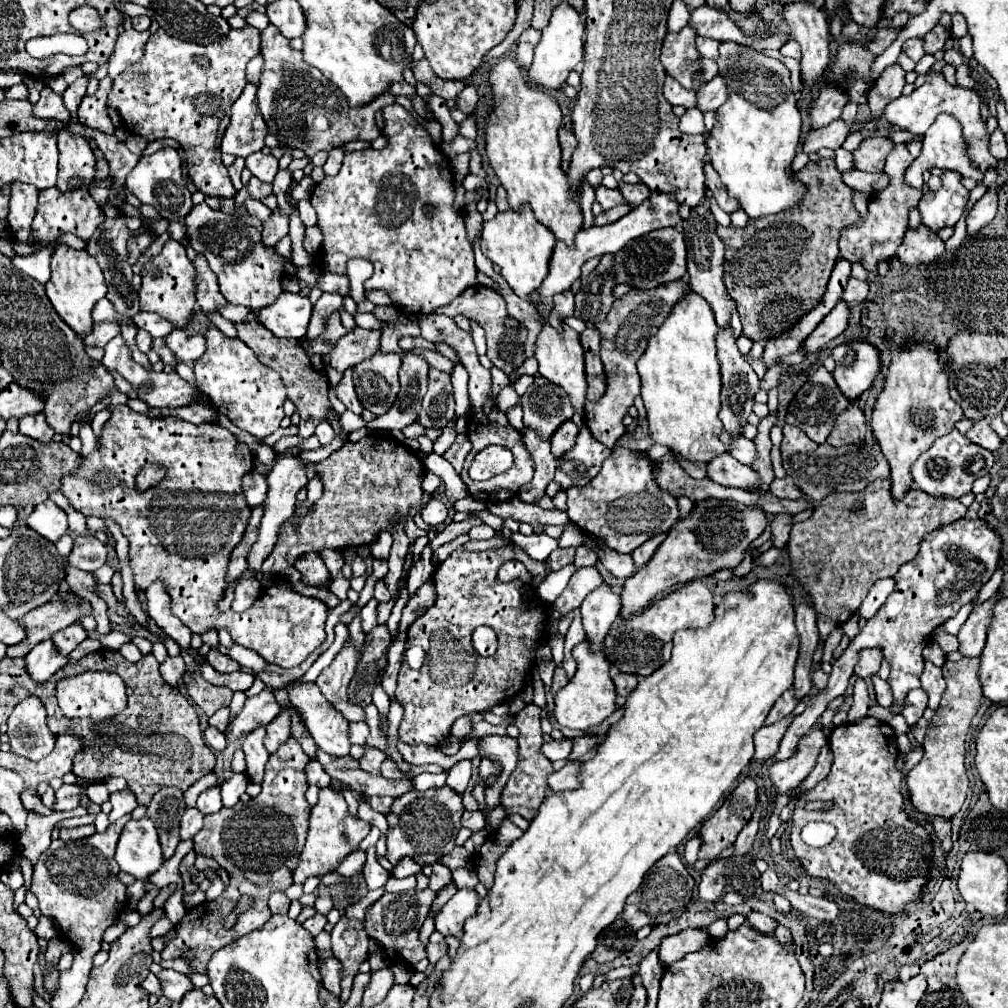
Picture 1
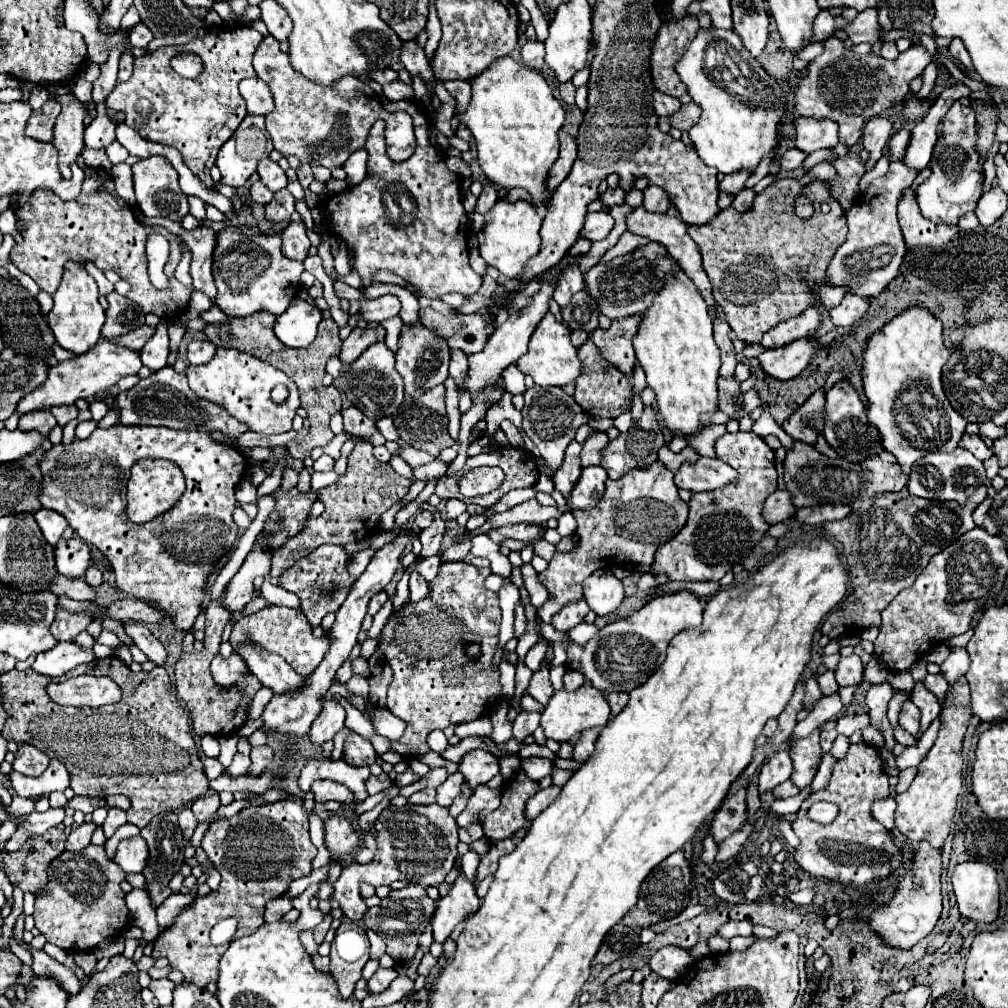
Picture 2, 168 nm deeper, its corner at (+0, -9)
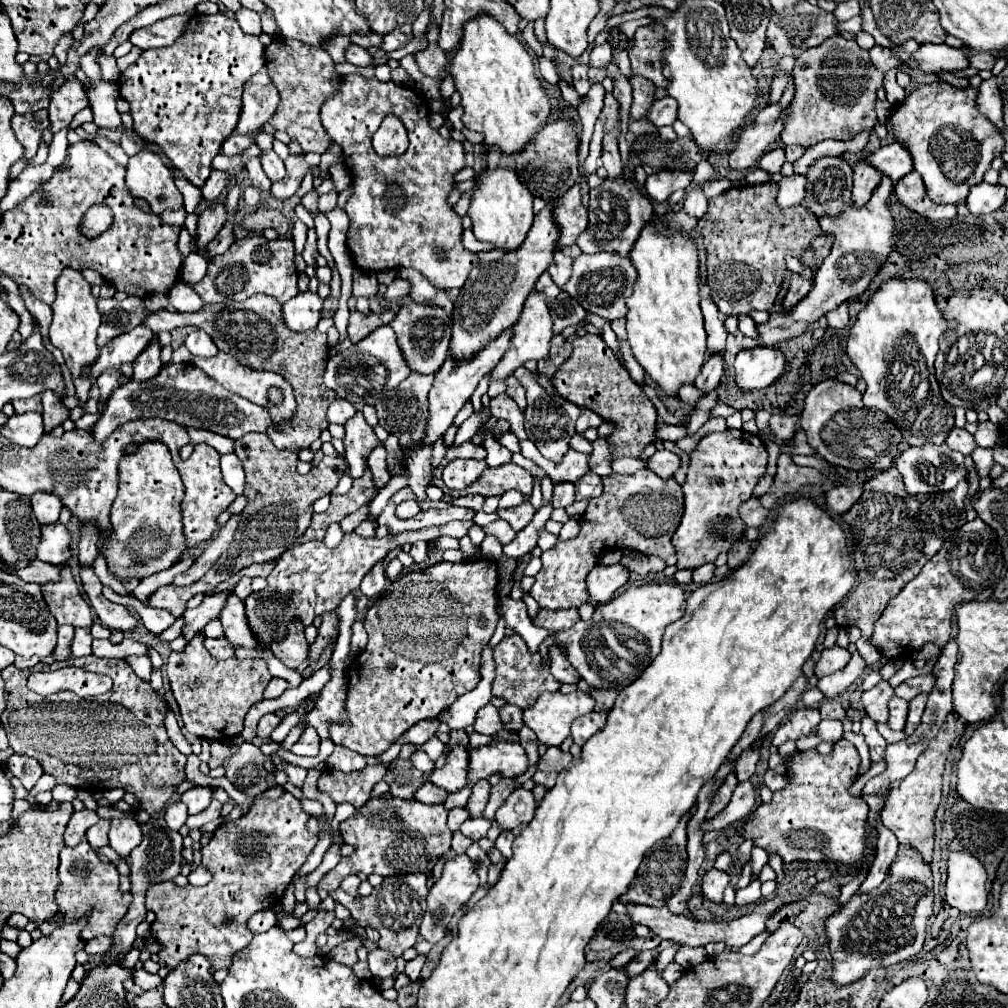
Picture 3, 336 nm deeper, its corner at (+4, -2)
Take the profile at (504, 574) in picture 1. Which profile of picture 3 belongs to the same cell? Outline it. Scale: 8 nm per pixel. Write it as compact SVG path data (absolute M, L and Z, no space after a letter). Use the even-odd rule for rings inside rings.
M641 469L633 475L607 475L603 479L603 493L591 499L585 515L581 517L581 533L575 539L559 541L553 549L541 555L543 567L529 595L543 609L569 609L587 603L585 577L597 565L599 555L607 549L637 549L645 555L659 555L667 565L677 563L675 547L671 543L683 517L683 491L671 479L661 479L653 471Z

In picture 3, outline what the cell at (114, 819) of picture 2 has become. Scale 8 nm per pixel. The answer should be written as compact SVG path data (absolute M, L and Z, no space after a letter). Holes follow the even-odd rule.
M99 819L87 833L85 833L85 837L87 837L87 841L89 841L89 845L93 847L93 851L97 851L97 849L101 849L101 847L105 847L107 845L107 831L109 831L109 819Z

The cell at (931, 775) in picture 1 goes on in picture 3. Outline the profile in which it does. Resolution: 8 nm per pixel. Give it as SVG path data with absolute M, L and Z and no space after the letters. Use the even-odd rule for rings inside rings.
M951 713L947 717L947 721L943 723L943 727L939 729L939 735L919 755L913 773L909 773L899 785L895 785L889 791L887 803L881 811L881 823L895 833L899 843L909 845L915 851L919 851L921 857L925 859L925 863L929 863L933 857L933 817L935 817L937 805L941 801L941 775L945 769L947 753L955 739L955 721L957 721L957 717L955 717L955 713Z

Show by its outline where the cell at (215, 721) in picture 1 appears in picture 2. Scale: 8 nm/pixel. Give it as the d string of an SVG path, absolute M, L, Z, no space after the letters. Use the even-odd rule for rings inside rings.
M205 734L201 738L201 750L207 754L207 756L219 756L219 738L213 736L213 734Z

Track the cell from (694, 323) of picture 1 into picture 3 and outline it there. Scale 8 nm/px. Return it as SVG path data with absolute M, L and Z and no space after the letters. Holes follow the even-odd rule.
M651 217L649 221L645 221L645 227L641 229L641 235L639 235L637 243L633 245L633 251L629 253L629 259L631 259L631 263L633 263L635 271L637 271L637 279L635 279L635 283L633 283L633 295L625 301L625 305L627 305L627 315L625 315L625 319L627 319L627 341L629 341L631 349L633 349L635 359L637 359L637 361L641 363L641 367L649 373L649 377L651 377L665 393L675 395L675 393L681 389L683 383L693 383L693 381L695 381L695 377L699 375L699 371L701 371L701 367L703 367L703 363L705 363L705 349L707 349L705 339L707 339L707 335L705 335L705 329L703 329L703 315L701 315L701 307L699 307L701 297L699 297L699 249L697 249L697 243L695 243L693 237L687 237L683 231L673 231L673 229L667 227L667 225L665 225L665 227L655 227L655 217Z

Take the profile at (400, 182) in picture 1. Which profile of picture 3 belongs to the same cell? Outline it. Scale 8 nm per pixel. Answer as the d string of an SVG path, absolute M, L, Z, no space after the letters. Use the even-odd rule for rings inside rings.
M345 75L341 77L341 87L321 105L321 123L325 131L335 139L343 149L343 163L351 173L351 195L347 199L345 211L351 219L347 231L347 245L353 257L353 263L367 271L383 271L395 267L413 267L421 275L425 275L431 285L437 289L459 289L469 277L471 269L479 263L479 257L467 251L462 244L462 219L447 205L447 195L453 187L453 175L465 167L465 151L463 143L453 139L443 139L429 125L429 105L423 95L417 91L397 85L393 81L379 81L375 77L363 75ZM387 115L397 115L407 133L409 133L409 151L399 157L381 157L373 151L371 137L379 129L381 121ZM443 245L447 259L441 261L437 257L435 247Z

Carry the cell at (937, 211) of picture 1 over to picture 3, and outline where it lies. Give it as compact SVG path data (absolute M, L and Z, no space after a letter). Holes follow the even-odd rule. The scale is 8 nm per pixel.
M947 83L915 87L891 113L889 129L913 159L913 169L923 177L927 195L935 203L963 203L969 189L983 181L991 161L1005 151L1001 131L977 111L977 89L955 89Z

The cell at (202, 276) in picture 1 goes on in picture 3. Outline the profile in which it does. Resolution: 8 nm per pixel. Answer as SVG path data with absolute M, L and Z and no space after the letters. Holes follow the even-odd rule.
M215 201L213 207L209 207L207 211L203 211L203 215L199 217L197 223L197 245L199 245L199 255L203 255L207 259L205 247L209 241L213 241L217 237L217 233L221 231L221 227L227 223L227 209L223 201Z

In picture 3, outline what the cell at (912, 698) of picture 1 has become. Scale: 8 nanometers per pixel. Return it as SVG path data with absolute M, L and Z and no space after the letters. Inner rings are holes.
M893 697L889 701L889 729L893 731L901 731L905 727L905 719L907 719L907 701L901 697Z

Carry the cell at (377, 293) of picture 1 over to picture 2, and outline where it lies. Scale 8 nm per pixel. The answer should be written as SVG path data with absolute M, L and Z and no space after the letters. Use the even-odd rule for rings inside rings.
M385 294L375 300L365 296L359 300L359 304L361 304L361 308L357 312L357 318L365 320L365 322L381 322L381 320L397 316L401 310L401 302L391 294Z

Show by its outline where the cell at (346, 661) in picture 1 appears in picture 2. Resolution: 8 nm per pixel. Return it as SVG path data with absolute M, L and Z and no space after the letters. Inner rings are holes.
M321 698L321 714L315 718L309 738L315 744L333 740L333 736L345 726L345 708L333 698Z

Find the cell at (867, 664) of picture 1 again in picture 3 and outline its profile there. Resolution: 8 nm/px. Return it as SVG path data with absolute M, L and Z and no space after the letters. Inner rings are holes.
M833 645L829 649L823 649L821 651L821 657L817 659L815 663L815 677L825 677L825 675L831 675L835 671L839 671L841 667L845 667L851 659L851 653L839 645Z

